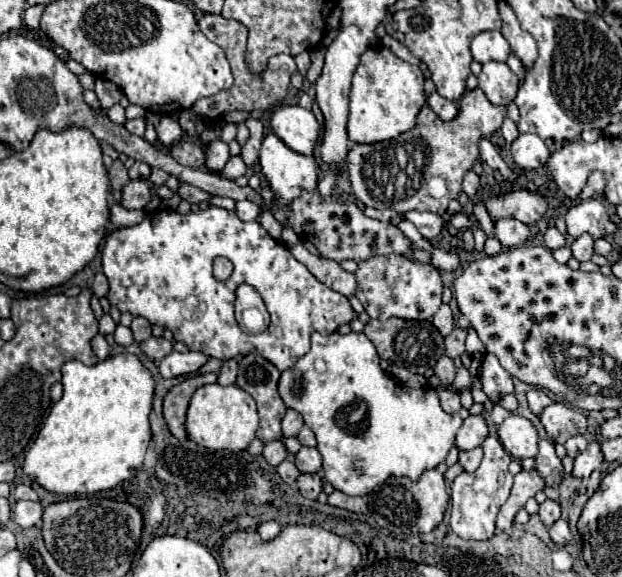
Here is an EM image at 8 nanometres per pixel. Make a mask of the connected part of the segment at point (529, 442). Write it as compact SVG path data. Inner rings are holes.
M509 415L497 429L499 439L505 447L505 451L515 457L515 459L525 459L525 457L535 457L537 453L537 429L519 415Z

